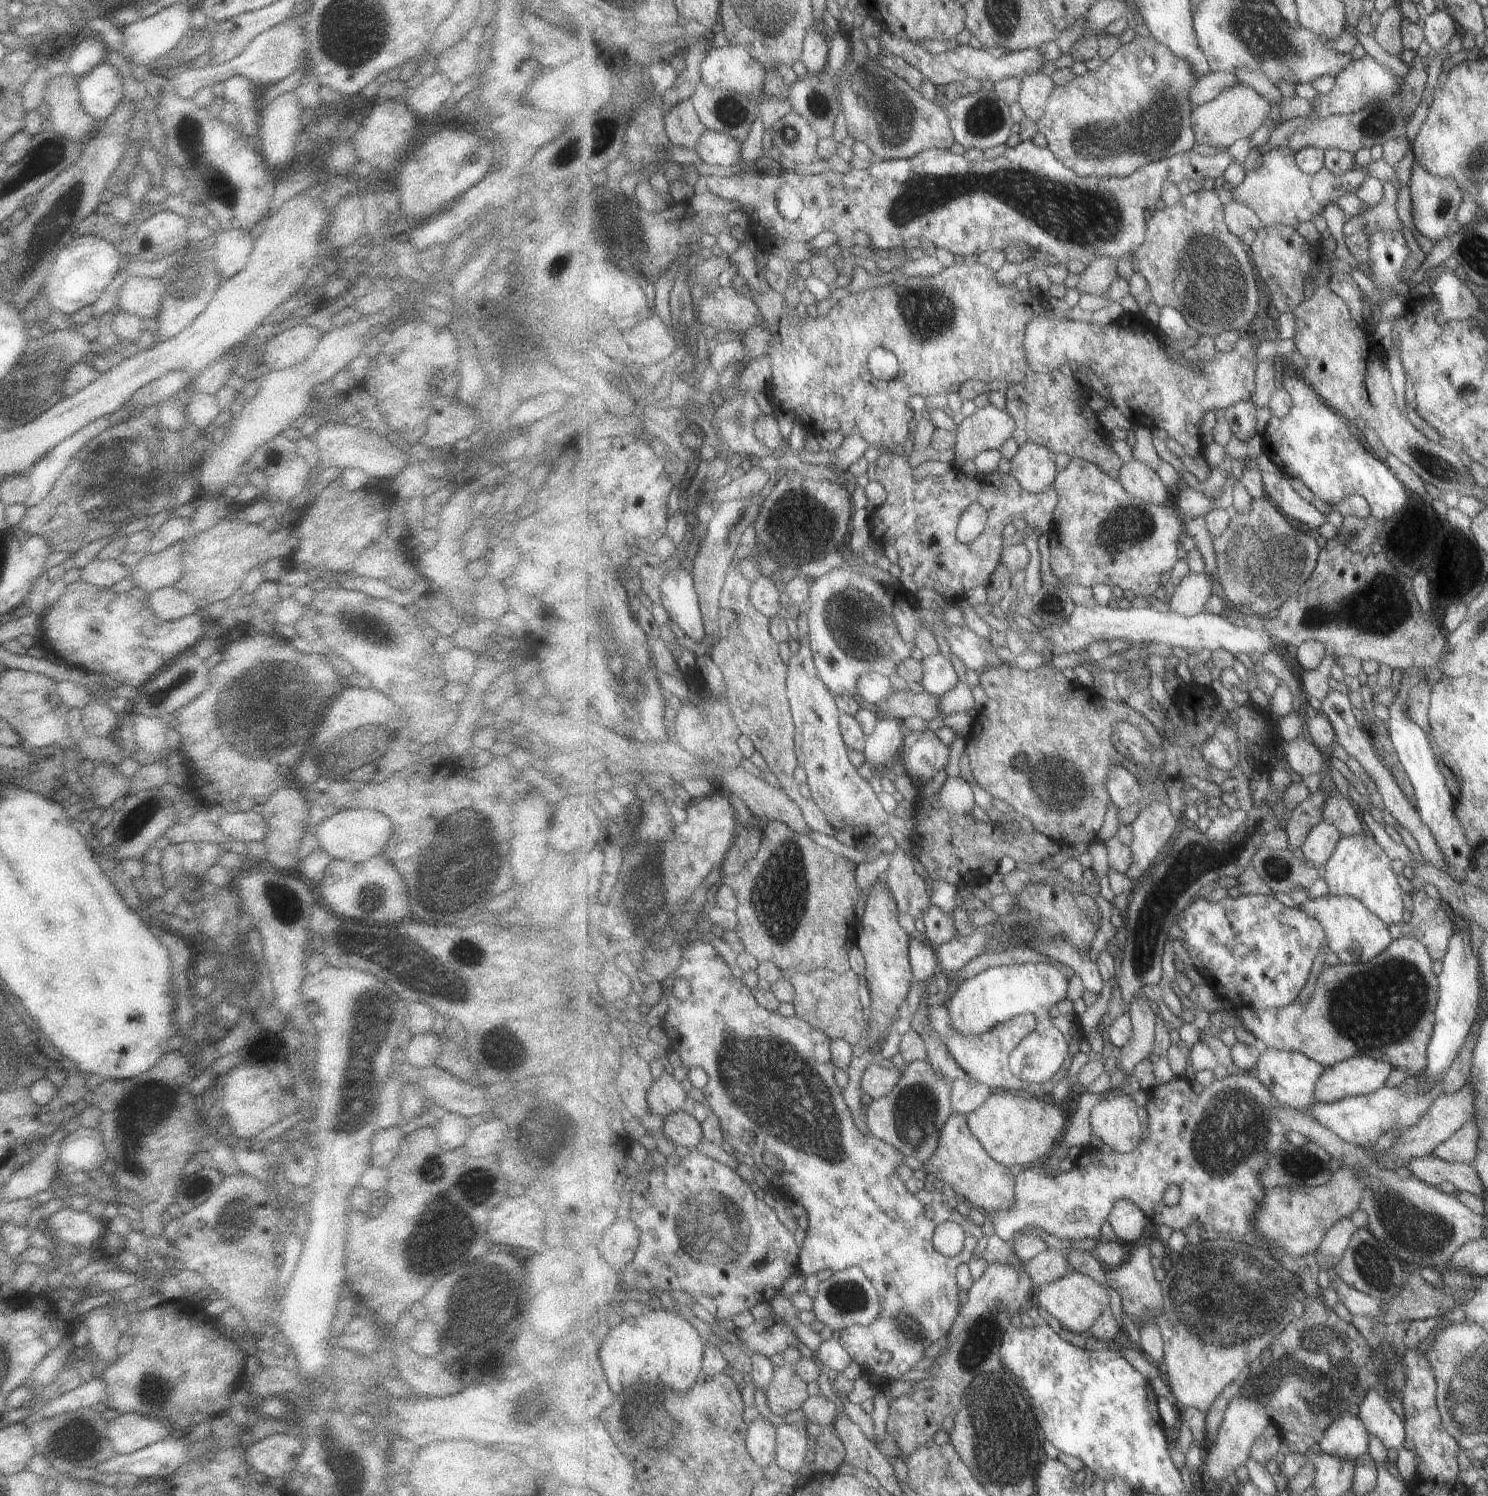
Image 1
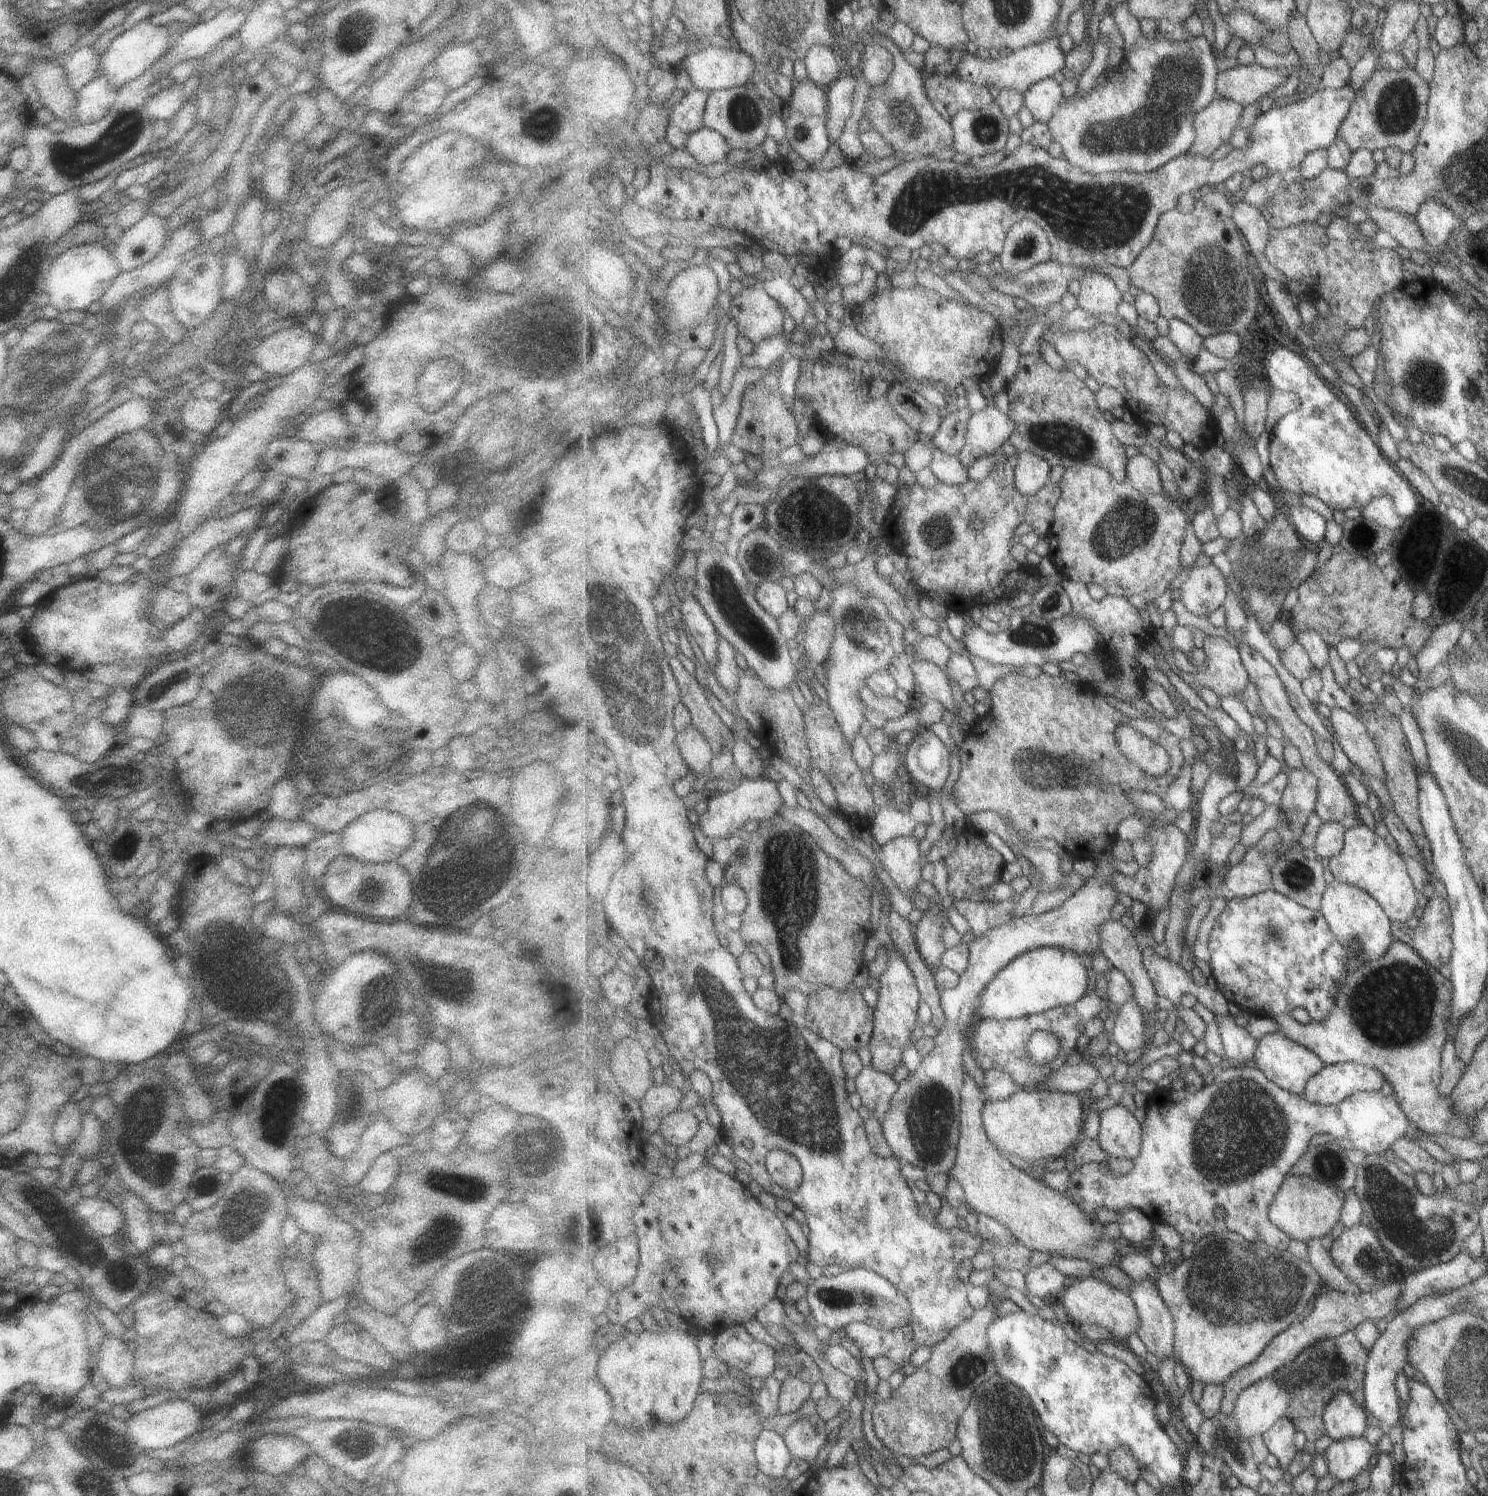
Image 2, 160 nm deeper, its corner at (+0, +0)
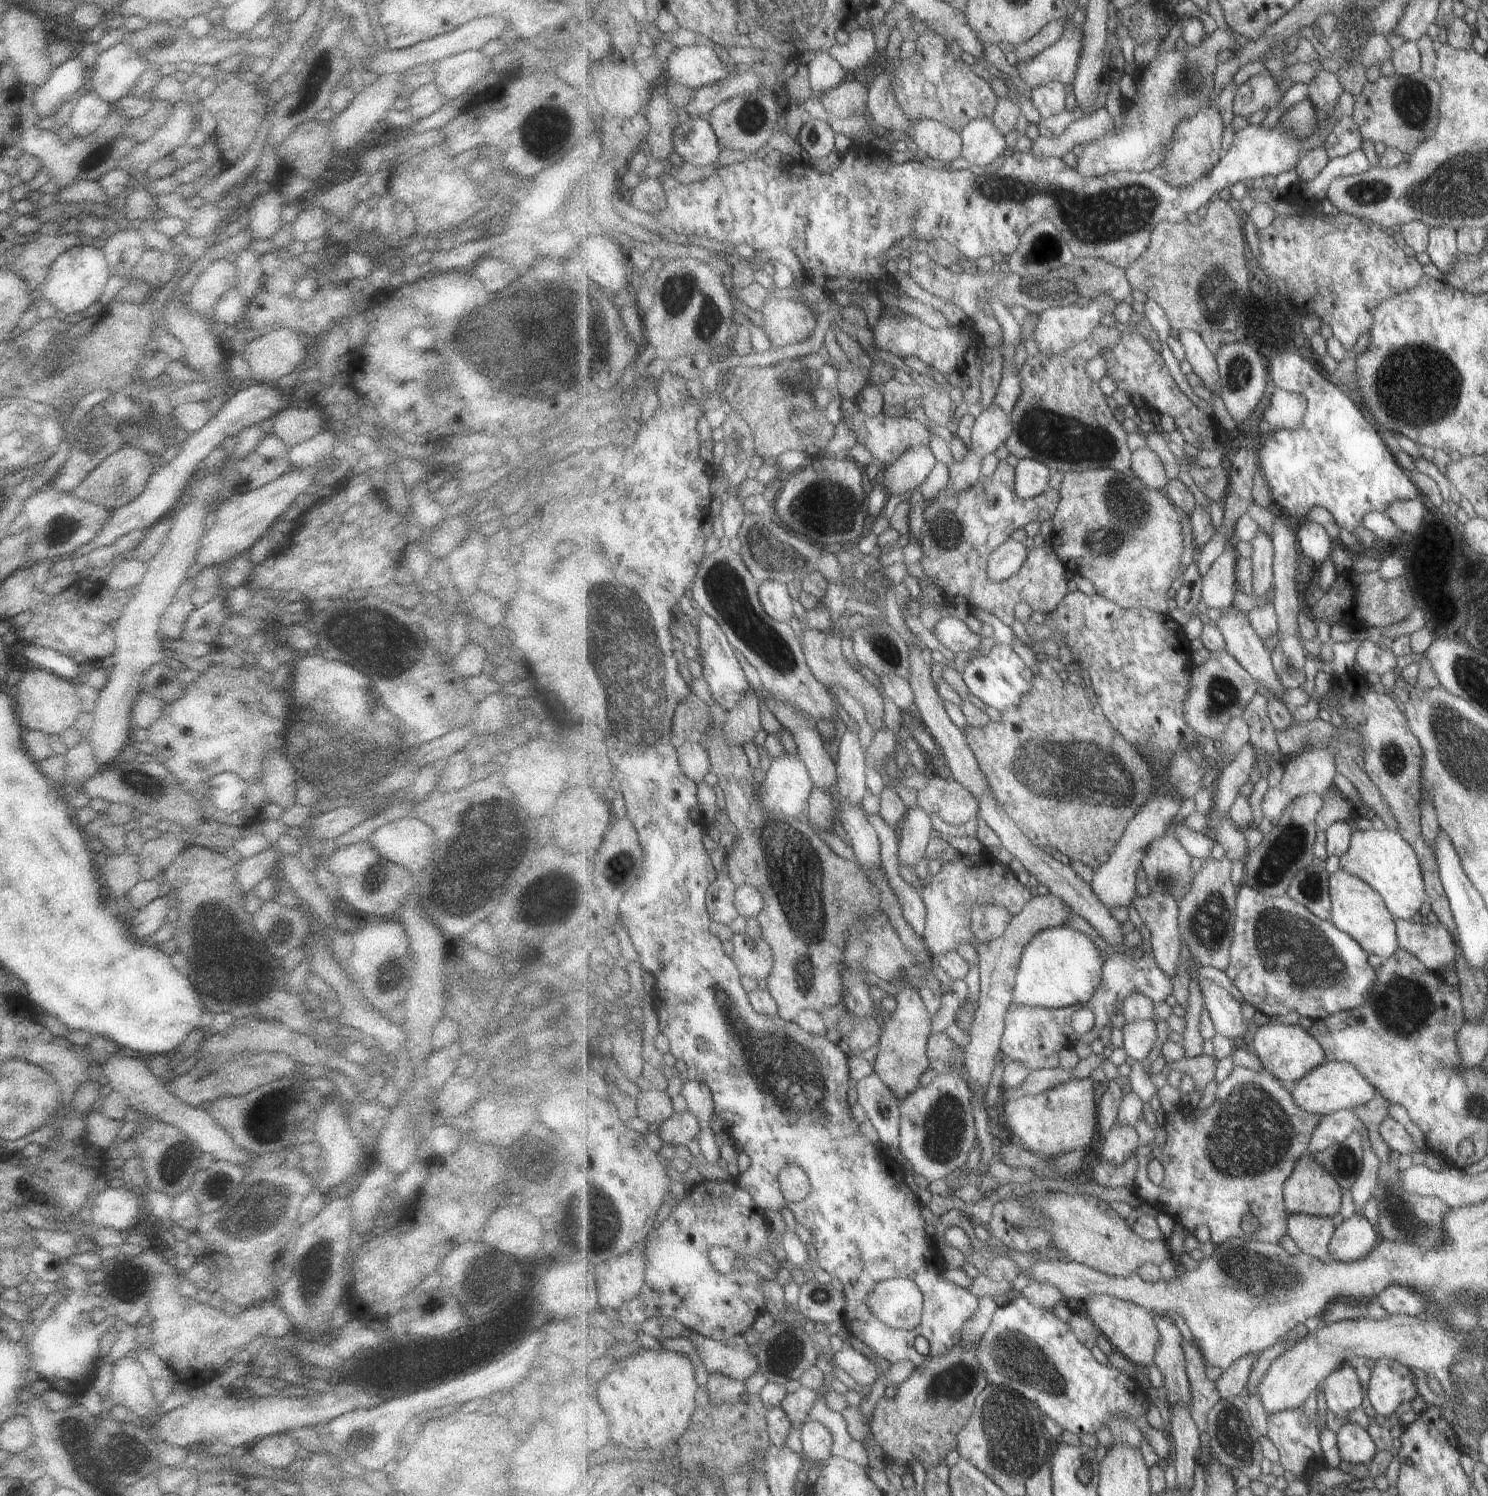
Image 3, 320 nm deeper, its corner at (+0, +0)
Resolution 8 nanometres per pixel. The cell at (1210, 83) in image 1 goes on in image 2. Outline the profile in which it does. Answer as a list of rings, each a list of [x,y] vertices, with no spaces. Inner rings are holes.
[[[1258,63],[1236,65],[1220,72],[1217,79],[1217,97],[1237,101],[1243,106],[1253,104],[1277,86],[1285,84],[1292,69],[1260,66]]]

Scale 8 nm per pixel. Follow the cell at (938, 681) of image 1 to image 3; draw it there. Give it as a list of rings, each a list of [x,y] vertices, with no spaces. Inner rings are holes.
[[[989,643],[974,652],[975,657],[970,658],[962,669],[962,677],[971,692],[985,705],[989,705],[999,712],[1009,707],[1021,704],[1025,695],[1033,688],[1033,668],[1021,660],[1021,656],[1013,650],[1010,644]]]

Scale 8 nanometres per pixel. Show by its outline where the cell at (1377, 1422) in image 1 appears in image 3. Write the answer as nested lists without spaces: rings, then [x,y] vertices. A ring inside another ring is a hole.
[[[1379,1359],[1368,1382],[1367,1396],[1375,1412],[1391,1416],[1405,1402],[1419,1392],[1411,1370],[1401,1361]]]

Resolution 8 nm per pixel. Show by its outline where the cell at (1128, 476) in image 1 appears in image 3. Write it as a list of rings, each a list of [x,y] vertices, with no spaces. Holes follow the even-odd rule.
[[[1147,446],[1132,452],[1131,469],[1152,489],[1159,489],[1164,492],[1166,484],[1170,481],[1167,479],[1163,460],[1159,458],[1159,454],[1156,454]]]

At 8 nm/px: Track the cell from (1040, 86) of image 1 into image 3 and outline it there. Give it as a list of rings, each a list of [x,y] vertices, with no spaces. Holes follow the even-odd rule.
[[[1053,81],[1044,85],[1031,88],[1031,100],[1041,119],[1065,111],[1065,100],[1071,91],[1062,82]]]

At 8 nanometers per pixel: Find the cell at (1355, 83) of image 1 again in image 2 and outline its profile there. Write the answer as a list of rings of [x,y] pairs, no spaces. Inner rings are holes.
[[[1352,84],[1340,89],[1319,88],[1307,98],[1285,107],[1275,107],[1258,117],[1249,127],[1250,143],[1246,149],[1232,149],[1217,160],[1187,152],[1148,173],[1117,171],[1094,175],[1074,167],[1065,157],[1053,157],[1045,147],[1021,142],[994,167],[980,168],[974,162],[969,166],[941,156],[914,157],[877,178],[844,164],[829,170],[807,168],[794,174],[784,172],[779,163],[761,169],[733,167],[733,170],[722,172],[718,177],[710,177],[701,171],[669,168],[659,163],[650,168],[652,177],[649,186],[632,191],[632,194],[640,207],[662,214],[671,222],[678,221],[684,229],[699,222],[713,227],[724,226],[739,234],[749,235],[764,252],[777,251],[795,257],[809,255],[811,264],[817,268],[813,271],[831,277],[838,268],[834,264],[837,260],[831,258],[833,254],[830,250],[835,238],[847,237],[853,243],[879,243],[888,248],[902,246],[909,249],[920,249],[931,242],[938,242],[951,256],[971,260],[985,250],[1000,255],[1011,228],[1025,218],[1034,220],[1046,230],[1052,244],[1053,261],[1089,269],[1105,269],[1109,266],[1128,268],[1152,242],[1161,215],[1177,208],[1177,202],[1183,194],[1212,189],[1237,173],[1248,175],[1249,170],[1259,167],[1257,164],[1263,164],[1267,171],[1285,172],[1299,167],[1310,152],[1331,147],[1356,100],[1358,90]]]

